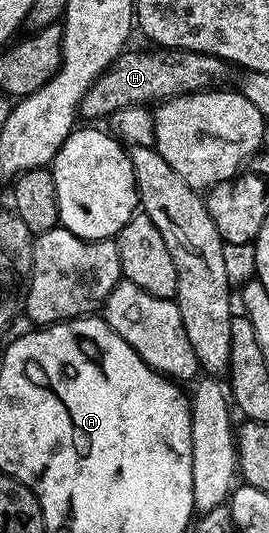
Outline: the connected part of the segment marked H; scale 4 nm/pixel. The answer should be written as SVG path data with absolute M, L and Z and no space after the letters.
M184 49L151 51L155 53L131 53L124 51L119 58L95 80L93 87L85 91L79 104L78 116L88 117L95 123L98 117L110 118L113 111L134 105L150 106L151 101L162 103L170 97L182 97L184 93L214 91L228 84L227 76L233 72L228 62L208 53L190 53Z

